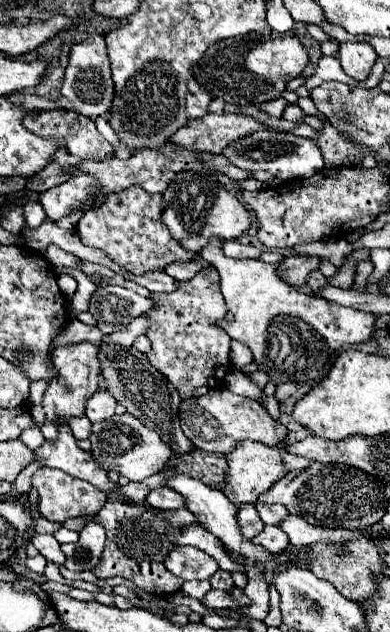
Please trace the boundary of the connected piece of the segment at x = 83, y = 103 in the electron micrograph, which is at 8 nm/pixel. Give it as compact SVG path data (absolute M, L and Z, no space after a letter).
M92 35L86 41L78 43L70 51L70 63L66 67L64 75L64 85L60 89L62 97L66 97L74 109L86 117L98 117L104 115L110 109L112 97L114 97L114 87L110 79L110 61L106 53L106 43L102 35Z

